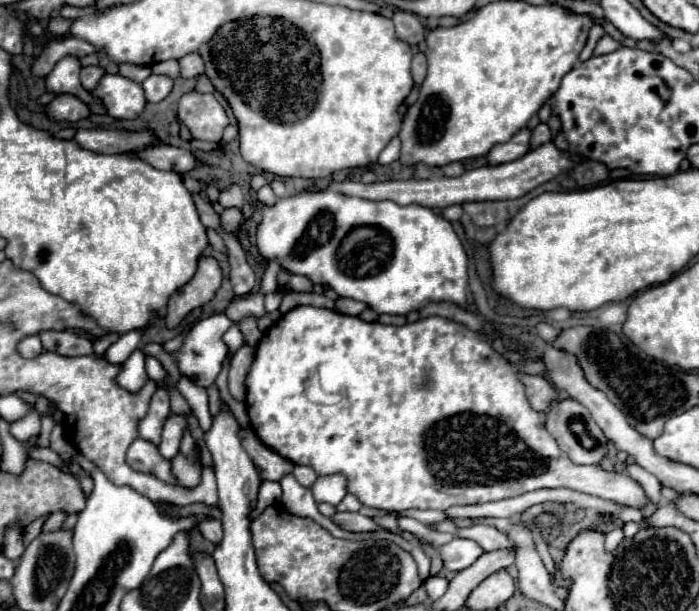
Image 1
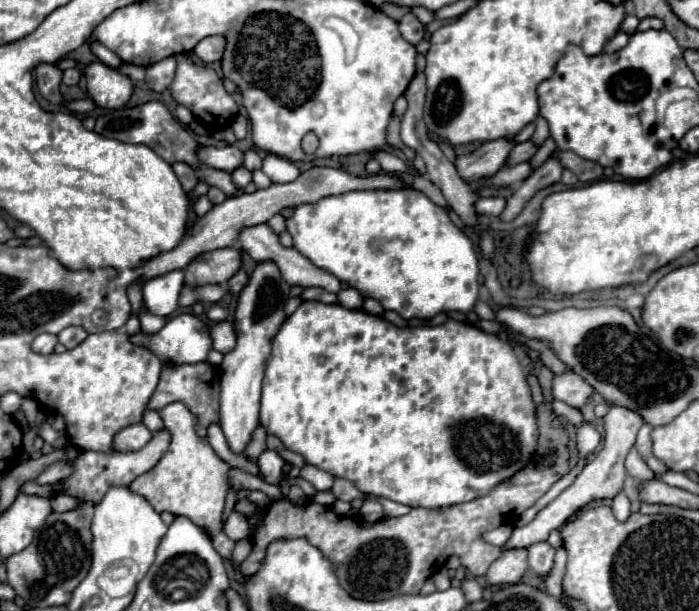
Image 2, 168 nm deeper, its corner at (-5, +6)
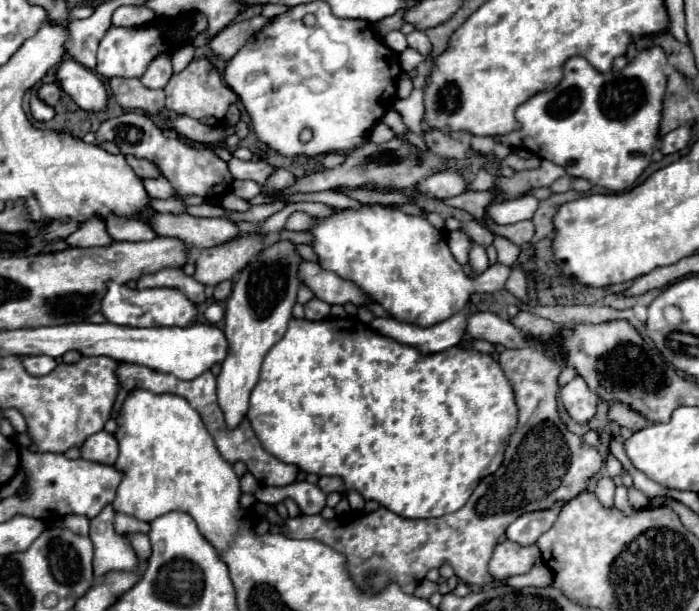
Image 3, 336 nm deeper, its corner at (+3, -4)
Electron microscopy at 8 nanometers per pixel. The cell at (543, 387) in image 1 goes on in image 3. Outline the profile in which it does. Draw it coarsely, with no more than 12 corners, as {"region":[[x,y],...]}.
{"region":[[576,376],[560,390],[564,408],[576,422],[590,422],[598,394]]}

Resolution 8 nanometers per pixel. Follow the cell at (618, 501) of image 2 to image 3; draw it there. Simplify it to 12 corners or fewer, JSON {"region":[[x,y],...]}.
{"region":[[600,478],[594,490],[604,506],[614,504],[616,484],[610,478]]}

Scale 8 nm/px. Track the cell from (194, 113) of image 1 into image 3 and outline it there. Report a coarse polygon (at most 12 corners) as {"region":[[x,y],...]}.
{"region":[[194,58],[164,88],[166,108],[218,124],[238,102],[216,66]]}

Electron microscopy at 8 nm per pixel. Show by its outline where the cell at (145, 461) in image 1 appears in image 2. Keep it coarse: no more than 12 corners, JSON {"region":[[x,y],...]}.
{"region":[[132,424],[116,434],[118,452],[136,452],[152,438],[144,424]]}

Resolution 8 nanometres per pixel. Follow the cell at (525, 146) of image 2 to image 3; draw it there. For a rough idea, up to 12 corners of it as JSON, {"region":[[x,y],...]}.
{"region":[[482,170],[468,182],[468,190],[488,190],[496,174]]}

